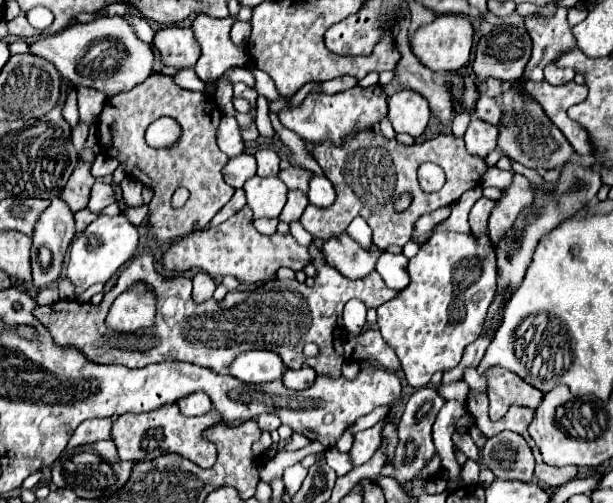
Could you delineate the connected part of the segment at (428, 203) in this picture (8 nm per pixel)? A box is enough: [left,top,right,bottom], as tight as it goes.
[300,130,488,250]

